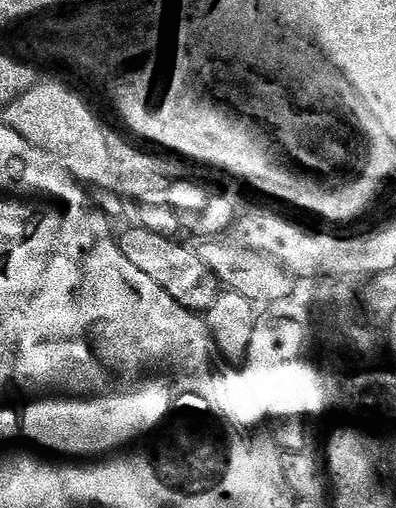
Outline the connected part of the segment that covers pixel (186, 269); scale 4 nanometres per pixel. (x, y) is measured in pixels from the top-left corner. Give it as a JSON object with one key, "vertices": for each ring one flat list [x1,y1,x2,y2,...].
{"vertices":[[133,225,133,230,128,230,119,235,118,241,122,248,122,256,136,265,141,272,146,272,162,292,174,296,182,308,197,312,207,312,210,304,218,300,222,289,218,276,206,266,202,260,199,249,183,246,176,238,158,236,158,232,150,232,145,226]]}

